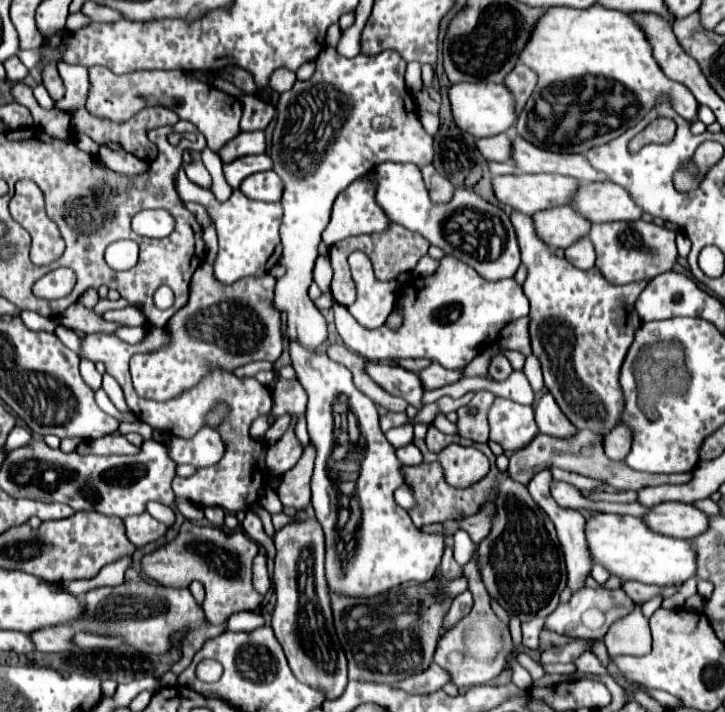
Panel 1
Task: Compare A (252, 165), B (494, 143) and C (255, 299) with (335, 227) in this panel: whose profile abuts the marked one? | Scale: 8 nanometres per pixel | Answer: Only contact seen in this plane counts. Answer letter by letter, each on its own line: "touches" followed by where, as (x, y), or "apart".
A: apart
B: apart
C: apart

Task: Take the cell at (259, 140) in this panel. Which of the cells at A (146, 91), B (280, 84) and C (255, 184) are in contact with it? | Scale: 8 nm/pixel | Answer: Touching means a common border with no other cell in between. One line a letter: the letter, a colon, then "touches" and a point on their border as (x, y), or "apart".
A: touches (227, 141)
B: apart
C: apart

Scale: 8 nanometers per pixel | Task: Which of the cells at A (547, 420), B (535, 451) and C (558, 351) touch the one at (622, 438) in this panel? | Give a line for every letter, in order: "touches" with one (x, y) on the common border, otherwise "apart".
A: apart
B: touches (607, 455)
C: touches (611, 430)

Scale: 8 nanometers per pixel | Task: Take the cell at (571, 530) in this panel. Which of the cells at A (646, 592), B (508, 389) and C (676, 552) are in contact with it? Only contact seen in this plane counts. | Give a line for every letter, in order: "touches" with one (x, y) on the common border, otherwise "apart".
A: apart
B: apart
C: touches (586, 543)

